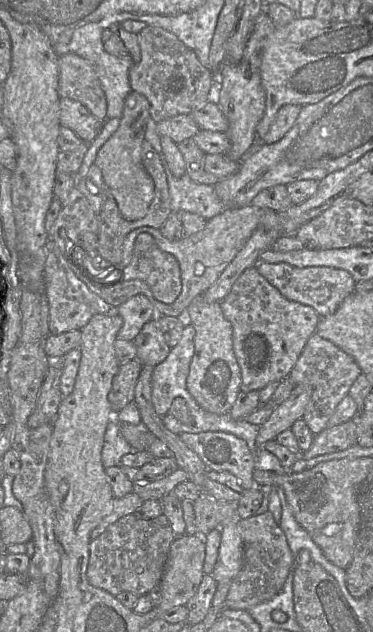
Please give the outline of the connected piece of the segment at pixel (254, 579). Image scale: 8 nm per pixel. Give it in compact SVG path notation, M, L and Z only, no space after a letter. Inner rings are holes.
M271 512L238 520L237 527L244 544L244 560L238 575L232 580L226 597L226 607L249 610L277 596L294 567L292 553L285 533Z

